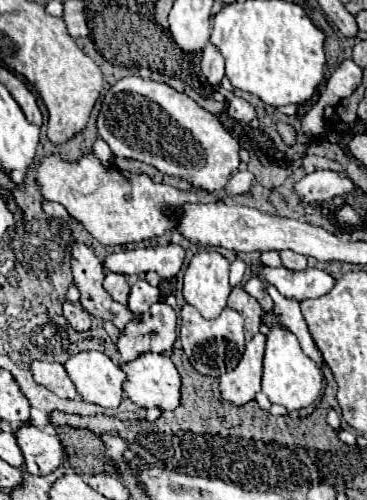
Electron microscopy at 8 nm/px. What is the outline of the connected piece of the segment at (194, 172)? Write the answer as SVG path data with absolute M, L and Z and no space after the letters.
M127 76L109 88L105 94L101 114L97 120L99 136L109 144L111 152L117 158L131 158L155 166L161 174L187 180L191 186L205 192L221 192L229 176L239 166L239 142L225 128L215 114L201 108L195 100L185 94L179 94L167 84L153 80Z

